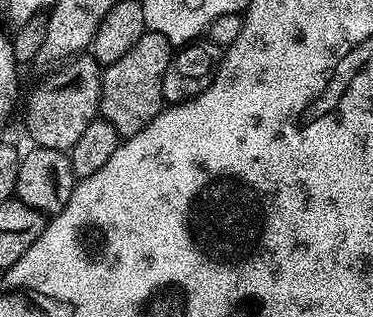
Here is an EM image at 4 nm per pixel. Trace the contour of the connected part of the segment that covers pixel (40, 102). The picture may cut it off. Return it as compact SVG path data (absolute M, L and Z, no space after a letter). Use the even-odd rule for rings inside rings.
M80 53L69 58L65 67L57 69L53 75L48 75L28 95L28 112L24 115L24 123L28 126L28 135L35 146L46 149L58 149L65 153L71 152L72 146L86 133L86 125L90 125L100 115L100 77L101 64L90 53Z

